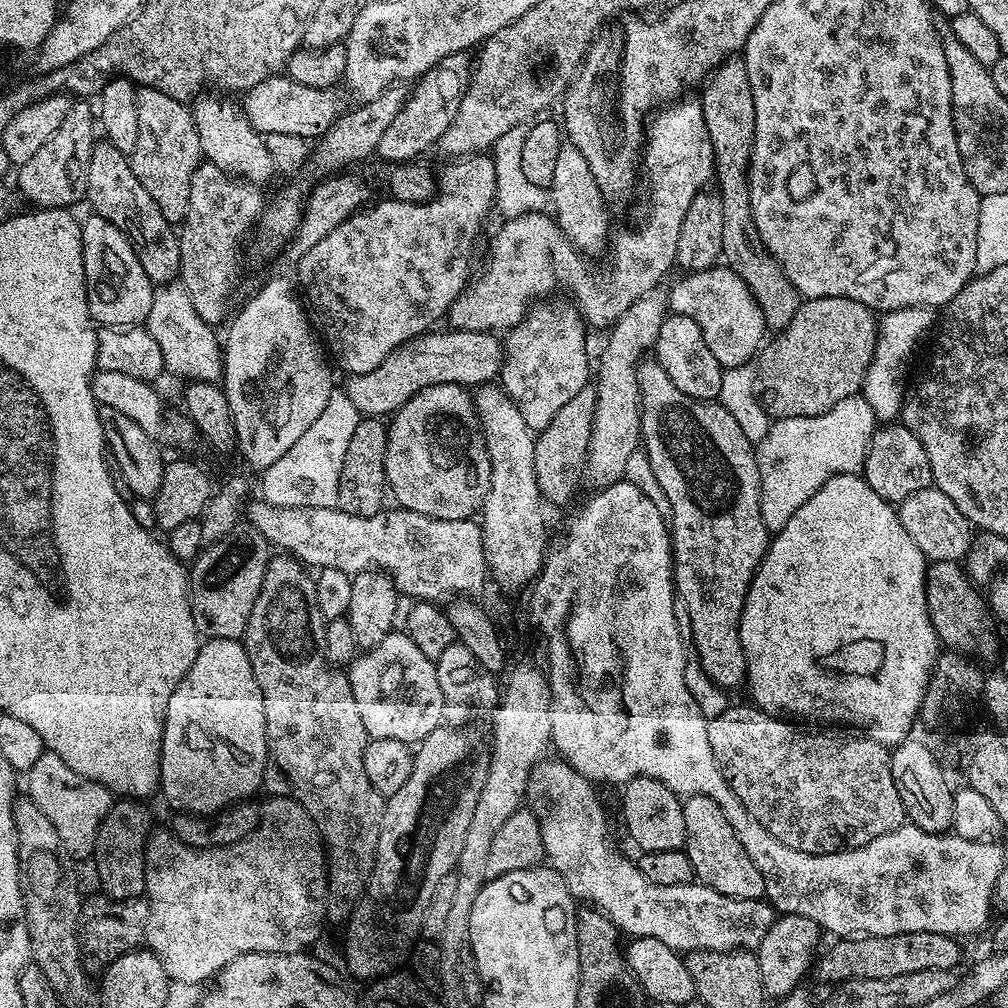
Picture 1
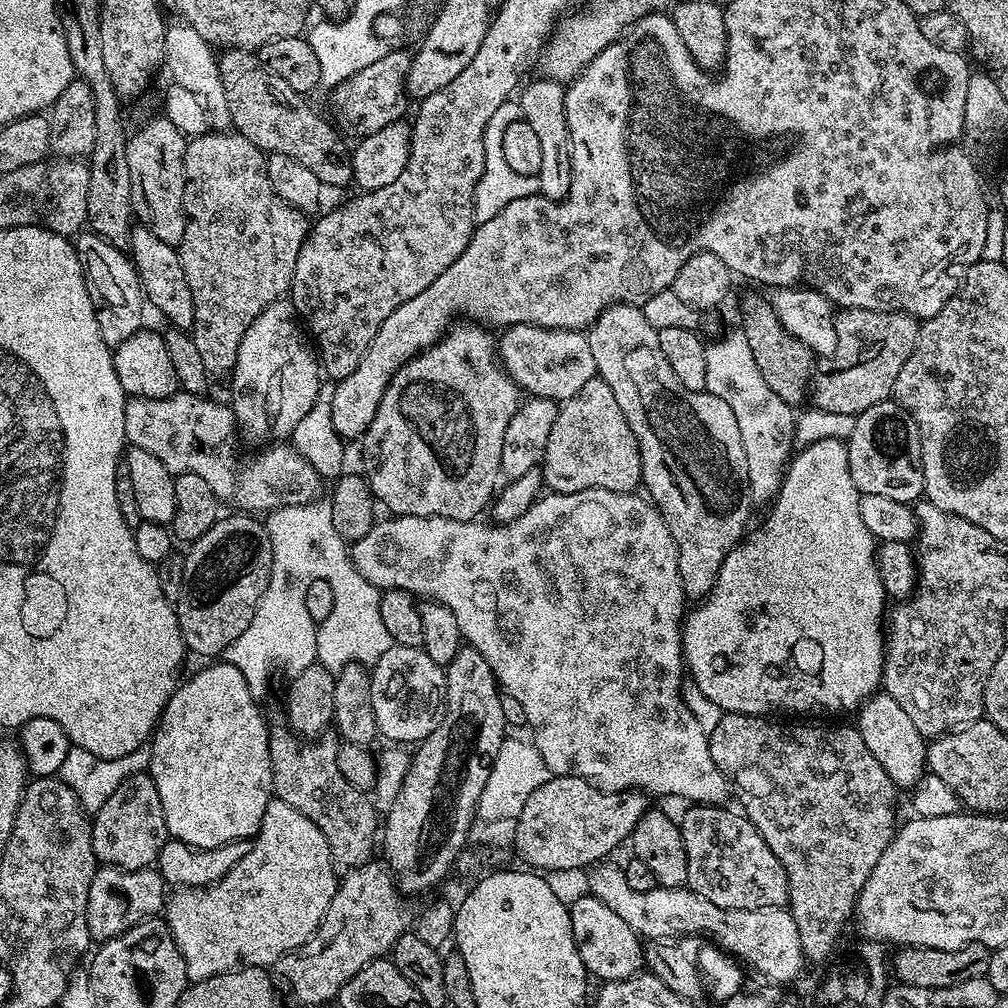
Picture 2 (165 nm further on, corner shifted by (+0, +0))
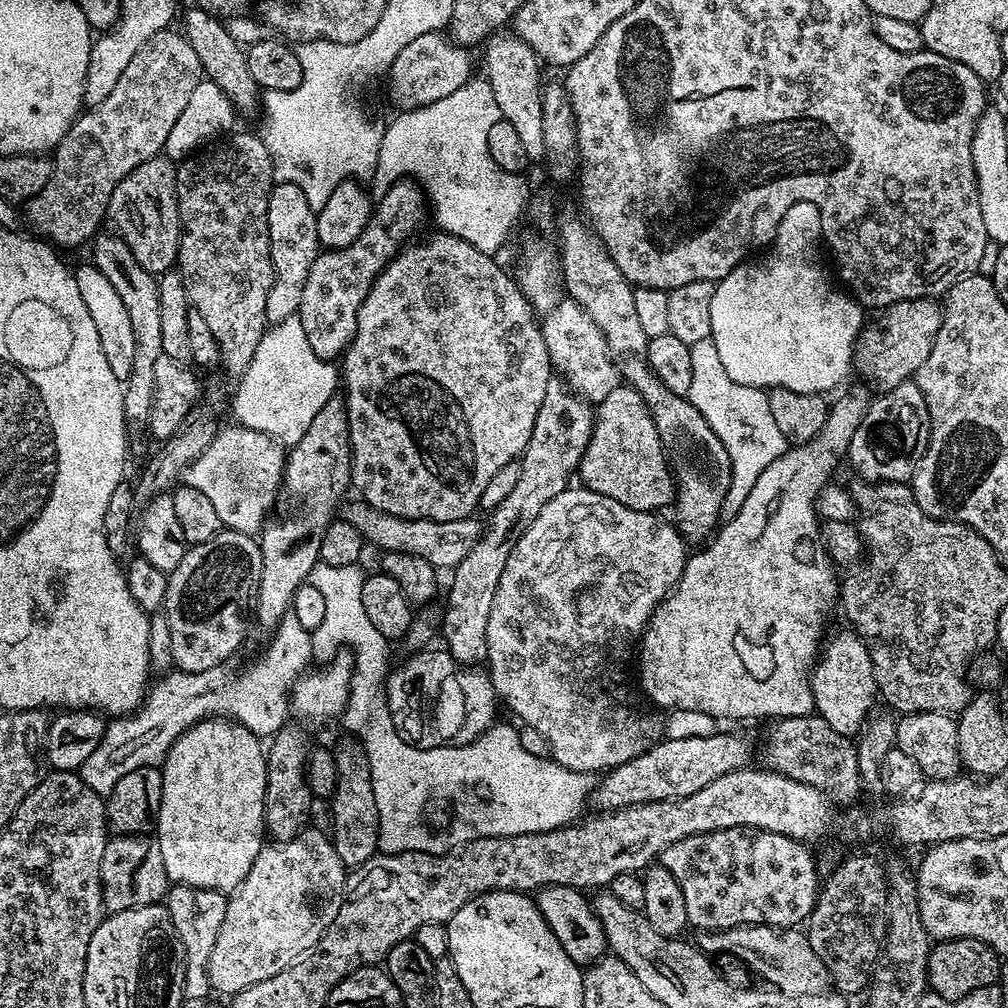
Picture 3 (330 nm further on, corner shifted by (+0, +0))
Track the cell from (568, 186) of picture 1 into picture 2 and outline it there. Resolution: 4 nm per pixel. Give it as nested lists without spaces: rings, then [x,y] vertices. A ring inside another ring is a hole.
[[[535,79],[529,84],[527,81],[519,89],[520,115],[526,122],[530,122],[530,127],[534,130],[534,134],[538,134],[538,142],[542,145],[542,166],[538,177],[539,195],[551,200],[562,200],[568,195],[572,185],[572,147],[566,126],[565,85],[559,80]]]

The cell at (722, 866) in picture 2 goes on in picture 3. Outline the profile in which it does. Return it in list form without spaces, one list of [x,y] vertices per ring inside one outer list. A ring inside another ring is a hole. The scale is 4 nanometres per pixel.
[[[727,828],[717,832],[703,832],[694,834],[690,838],[682,838],[682,842],[674,842],[674,846],[666,846],[658,857],[659,867],[670,870],[674,874],[674,882],[678,882],[680,896],[686,898],[686,914],[688,923],[696,930],[706,932],[725,932],[731,928],[745,928],[747,924],[768,924],[772,928],[796,928],[803,925],[809,919],[814,907],[816,907],[817,895],[822,888],[822,876],[816,873],[816,860],[807,843],[790,838],[786,834],[767,832],[761,828]]]

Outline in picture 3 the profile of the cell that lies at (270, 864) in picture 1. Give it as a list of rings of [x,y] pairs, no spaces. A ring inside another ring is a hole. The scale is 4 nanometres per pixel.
[[[305,827],[293,840],[265,843],[258,858],[254,858],[254,866],[250,866],[250,874],[246,874],[246,878],[242,878],[240,885],[228,896],[226,918],[208,963],[213,993],[221,992],[225,998],[231,998],[237,992],[246,990],[246,986],[254,986],[254,982],[274,978],[274,974],[286,970],[286,966],[311,952],[322,934],[326,934],[330,922],[338,918],[338,910],[346,899],[346,869],[331,839],[312,827]]]

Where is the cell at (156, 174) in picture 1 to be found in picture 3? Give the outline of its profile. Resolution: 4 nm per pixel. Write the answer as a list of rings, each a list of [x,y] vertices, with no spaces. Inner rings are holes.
[[[161,154],[142,162],[110,194],[107,223],[113,224],[115,235],[120,236],[134,254],[134,258],[148,272],[163,274],[173,271],[180,255],[180,211],[176,197],[177,165]]]

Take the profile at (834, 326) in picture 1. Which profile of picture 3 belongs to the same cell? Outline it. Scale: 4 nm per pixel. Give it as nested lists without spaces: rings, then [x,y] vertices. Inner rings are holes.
[[[932,298],[898,302],[883,309],[884,328],[865,327],[856,340],[855,371],[869,376],[871,387],[876,390],[887,390],[913,379],[922,362],[926,362],[926,354],[930,354],[941,315],[941,305]]]

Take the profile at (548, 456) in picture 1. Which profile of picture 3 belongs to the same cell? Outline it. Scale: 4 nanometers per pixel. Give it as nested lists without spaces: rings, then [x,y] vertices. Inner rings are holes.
[[[631,386],[615,388],[611,394],[606,394],[604,400],[599,401],[594,408],[592,433],[590,442],[586,446],[586,454],[582,454],[578,469],[578,480],[585,488],[598,494],[606,494],[606,498],[614,498],[614,502],[622,502],[622,506],[630,506],[630,510],[659,513],[676,499],[676,478],[672,475],[672,465],[668,462],[654,426],[654,418],[638,390]]]

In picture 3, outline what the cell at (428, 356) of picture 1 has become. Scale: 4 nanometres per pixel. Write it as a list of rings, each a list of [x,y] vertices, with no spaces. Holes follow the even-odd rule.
[[[570,298],[561,300],[557,308],[543,315],[540,329],[553,369],[576,395],[589,402],[599,402],[606,398],[606,394],[621,387],[620,365],[612,359],[602,330],[594,326],[594,318],[590,318],[578,302]]]

